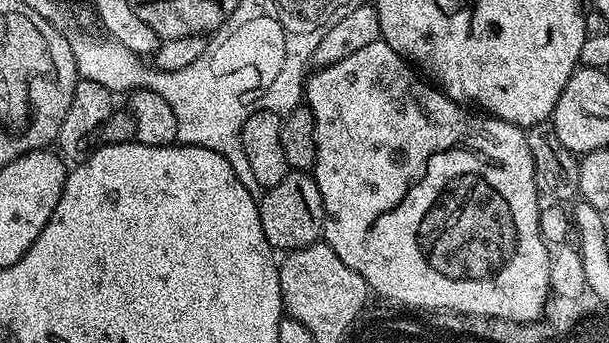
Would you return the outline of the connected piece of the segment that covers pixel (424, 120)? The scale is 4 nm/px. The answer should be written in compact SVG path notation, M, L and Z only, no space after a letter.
M381 41L364 45L364 49L352 53L352 57L344 57L344 61L317 68L305 80L304 103L316 121L316 161L312 174L322 194L324 242L333 249L336 257L340 257L340 261L344 261L344 265L348 265L348 269L356 269L356 273L364 277L367 288L425 307L466 307L466 311L486 311L498 317L514 315L517 321L538 315L538 307L542 307L542 295L549 299L552 295L549 281L552 251L546 246L544 237L540 237L540 196L532 169L532 153L528 149L523 128L513 127L503 119L475 113L463 104L454 102Z

